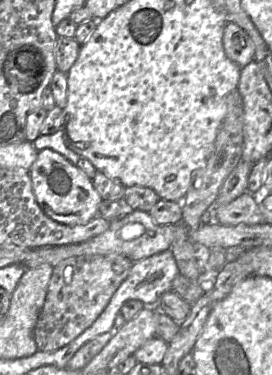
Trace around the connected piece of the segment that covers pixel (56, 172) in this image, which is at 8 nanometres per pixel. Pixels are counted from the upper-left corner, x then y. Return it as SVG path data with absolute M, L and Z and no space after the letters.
M49 148L38 151L29 175L36 201L51 219L74 226L86 224L98 215L102 198L94 188L92 180L61 154Z

